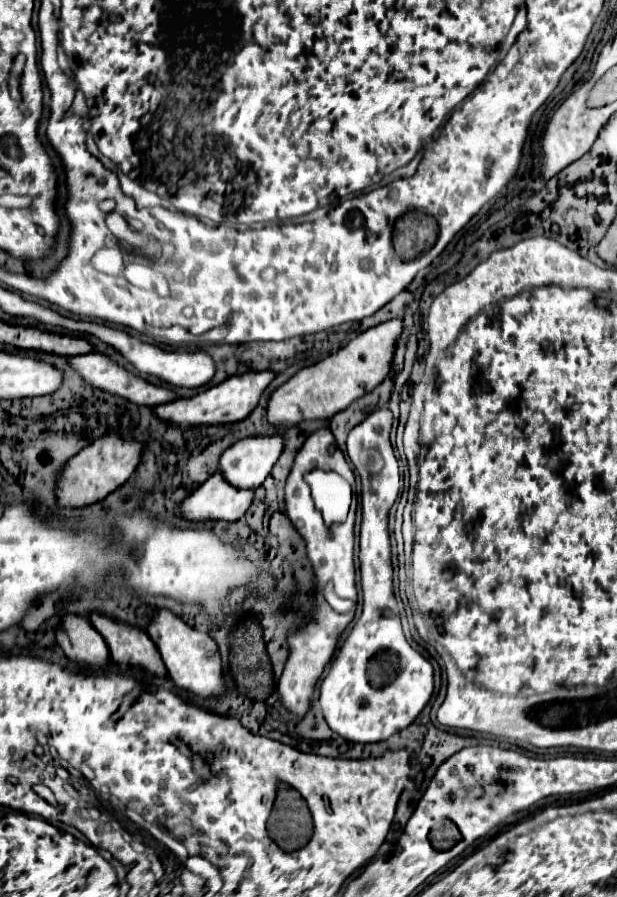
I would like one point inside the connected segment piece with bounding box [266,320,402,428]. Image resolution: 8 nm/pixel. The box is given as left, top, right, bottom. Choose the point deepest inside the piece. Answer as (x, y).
(318, 392)

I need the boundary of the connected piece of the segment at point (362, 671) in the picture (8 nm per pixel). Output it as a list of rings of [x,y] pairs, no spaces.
[[[380,408],[348,434],[348,458],[362,478],[360,574],[364,608],[320,686],[320,706],[328,726],[350,742],[380,742],[406,728],[428,704],[434,688],[432,664],[404,638],[392,586],[388,510],[398,496],[398,462],[390,444],[392,412]]]

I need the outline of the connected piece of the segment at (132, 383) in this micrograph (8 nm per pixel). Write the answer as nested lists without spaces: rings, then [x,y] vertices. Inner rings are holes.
[[[90,352],[90,354],[82,354],[82,356],[72,356],[68,358],[68,364],[84,378],[86,384],[90,384],[92,388],[98,388],[102,392],[110,392],[114,396],[120,396],[120,398],[126,398],[128,402],[134,402],[138,406],[158,406],[158,404],[166,404],[166,402],[172,402],[176,398],[176,394],[168,388],[162,388],[162,386],[154,386],[150,382],[144,382],[142,378],[130,374],[128,370],[124,370],[122,366],[114,364],[108,356],[104,354],[98,354],[98,352]]]

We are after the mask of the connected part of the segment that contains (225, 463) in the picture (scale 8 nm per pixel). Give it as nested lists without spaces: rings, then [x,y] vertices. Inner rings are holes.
[[[282,436],[238,440],[220,456],[220,474],[234,488],[256,490],[268,478],[282,448]]]

